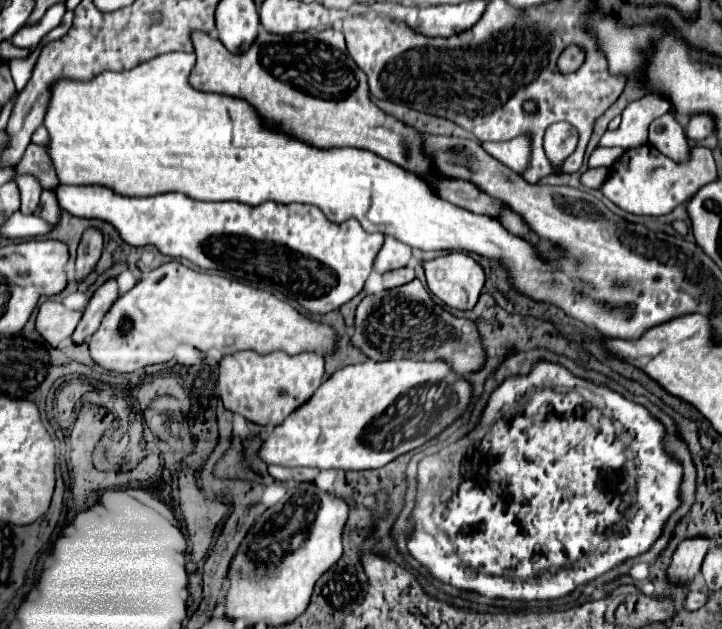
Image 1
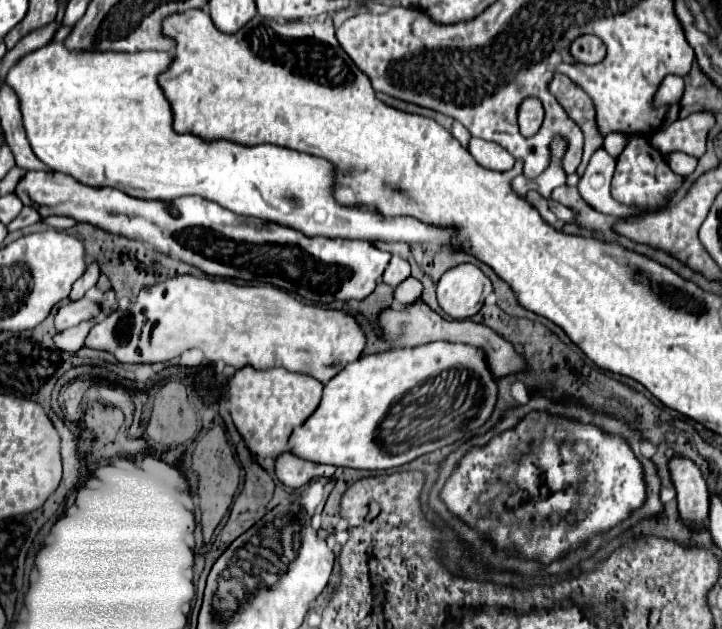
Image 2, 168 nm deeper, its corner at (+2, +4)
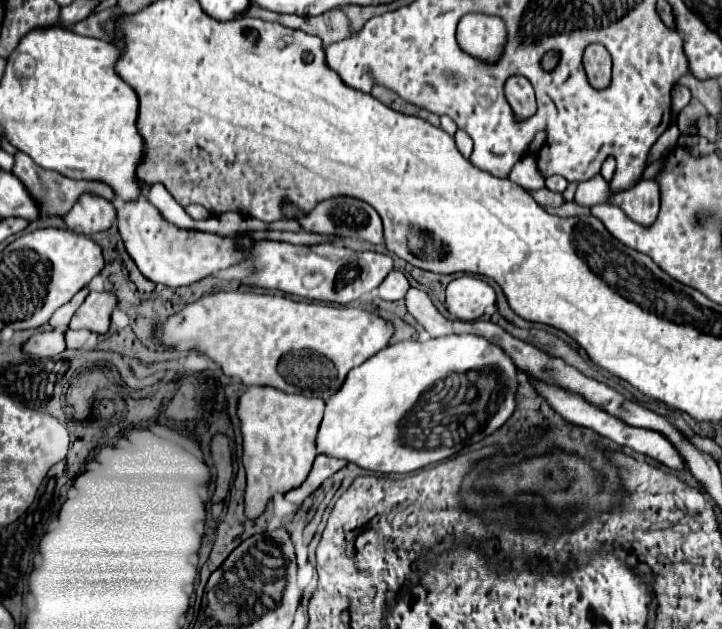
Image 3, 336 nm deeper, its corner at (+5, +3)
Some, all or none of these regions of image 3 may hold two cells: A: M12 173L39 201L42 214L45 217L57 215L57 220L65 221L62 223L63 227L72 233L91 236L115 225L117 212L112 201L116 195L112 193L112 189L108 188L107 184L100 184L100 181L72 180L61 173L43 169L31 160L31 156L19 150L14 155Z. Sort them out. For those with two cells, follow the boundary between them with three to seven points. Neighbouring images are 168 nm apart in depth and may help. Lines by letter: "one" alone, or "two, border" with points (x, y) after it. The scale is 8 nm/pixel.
A: two, border (111, 201), (98, 195), (82, 195), (61, 216), (60, 220)

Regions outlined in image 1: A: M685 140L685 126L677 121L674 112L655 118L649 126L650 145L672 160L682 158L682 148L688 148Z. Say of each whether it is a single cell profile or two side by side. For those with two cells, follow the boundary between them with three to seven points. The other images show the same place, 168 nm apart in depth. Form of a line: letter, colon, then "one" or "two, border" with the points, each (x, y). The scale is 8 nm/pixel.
A: one

